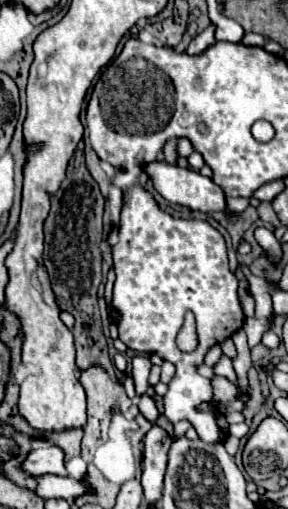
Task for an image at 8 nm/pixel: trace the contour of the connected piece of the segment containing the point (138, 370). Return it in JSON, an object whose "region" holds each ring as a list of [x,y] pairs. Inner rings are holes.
{"region":[[[134,356],[132,360],[132,380],[134,380],[134,388],[136,388],[136,396],[144,396],[148,390],[148,374],[150,374],[152,362],[148,356]]]}

